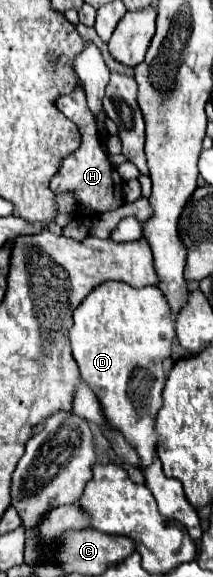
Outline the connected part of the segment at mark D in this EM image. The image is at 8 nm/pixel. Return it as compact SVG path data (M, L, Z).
M107 281L101 283L97 289L85 297L85 301L73 313L75 325L69 333L71 353L81 369L81 379L93 389L95 397L101 401L101 409L105 409L105 419L117 429L125 433L129 445L135 445L137 455L141 455L141 465L149 465L153 461L155 447L157 447L157 429L155 419L157 411L163 405L163 385L165 385L165 369L163 361L171 355L171 343L175 337L175 321L173 313L169 313L169 303L165 295L153 287L131 287L121 281Z

